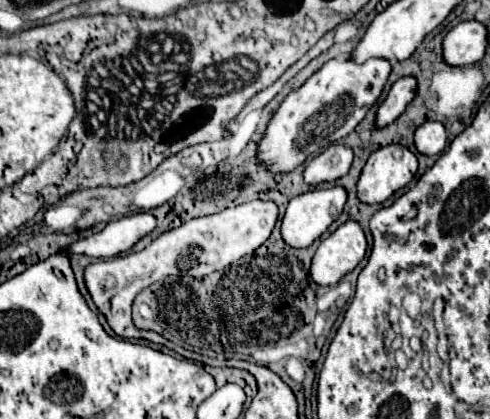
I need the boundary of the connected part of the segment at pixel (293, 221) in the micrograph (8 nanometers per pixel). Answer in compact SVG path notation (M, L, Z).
M333 185L333 187L327 187L327 189L311 189L303 195L293 197L287 205L283 225L281 225L281 235L283 235L285 243L295 247L295 249L309 247L343 213L345 203L347 203L347 189L341 187L341 185Z

